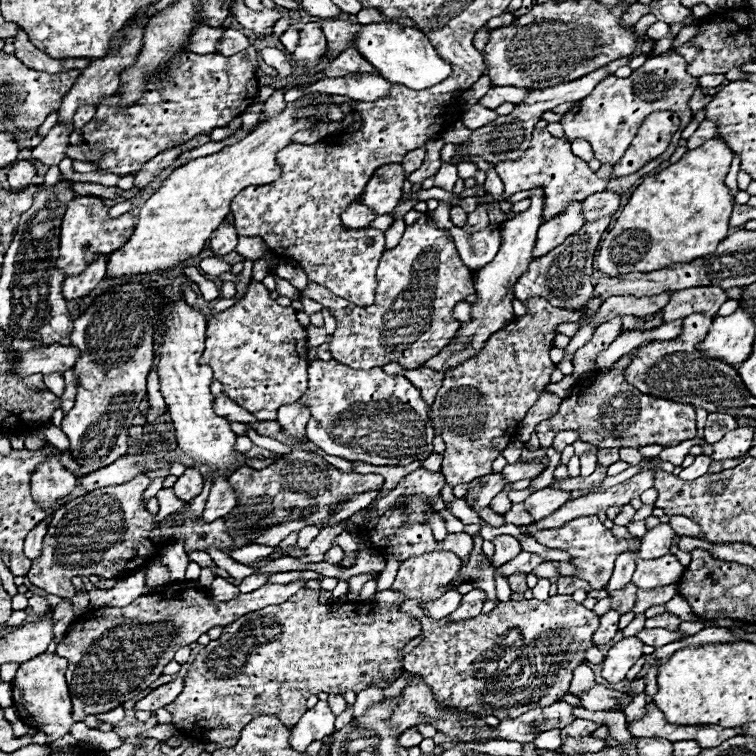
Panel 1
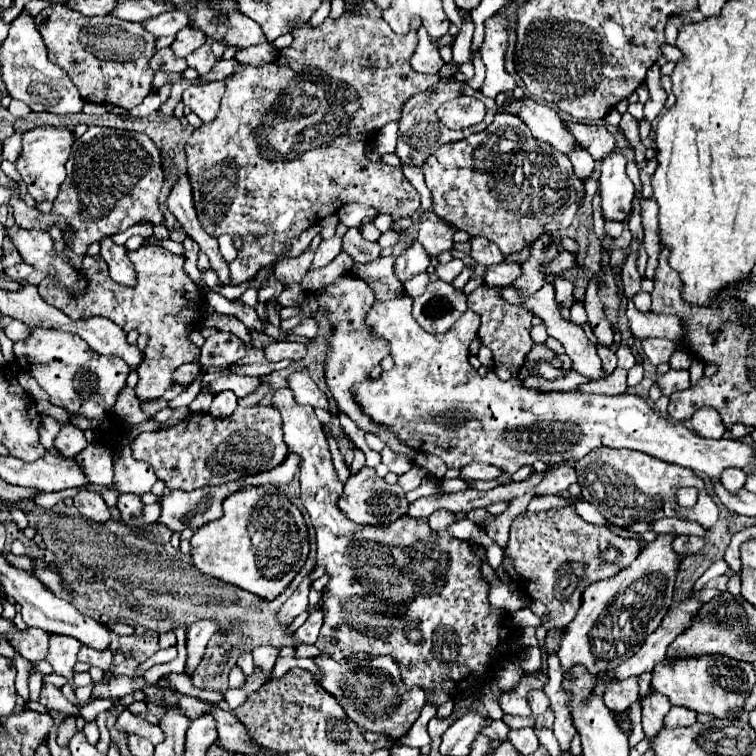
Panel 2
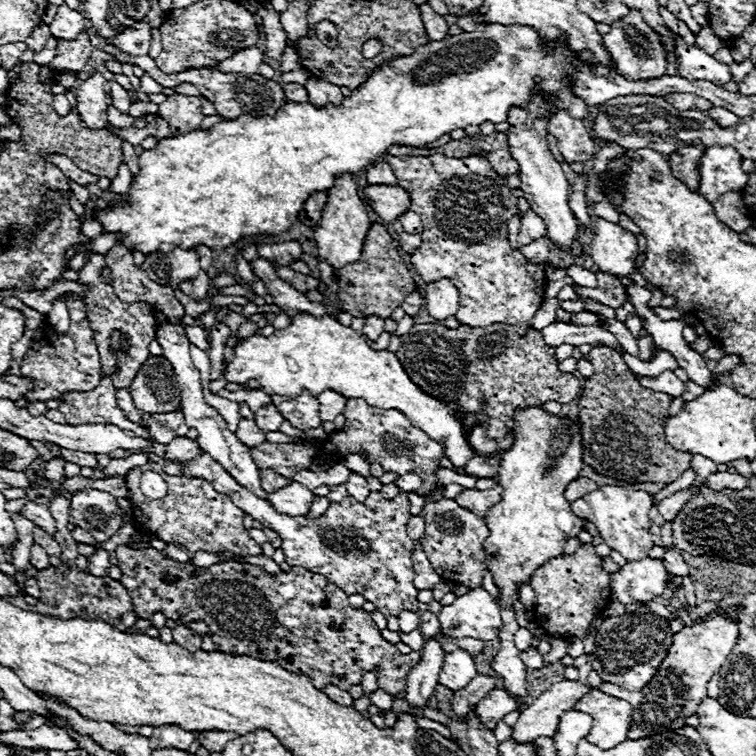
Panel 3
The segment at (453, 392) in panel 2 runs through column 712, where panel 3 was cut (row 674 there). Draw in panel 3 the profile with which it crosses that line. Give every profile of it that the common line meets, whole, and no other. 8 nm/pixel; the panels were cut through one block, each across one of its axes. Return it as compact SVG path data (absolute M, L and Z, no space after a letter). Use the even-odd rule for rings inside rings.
M458 648L450 654L446 654L444 658L444 664L442 664L442 672L440 672L440 684L450 688L450 690L462 690L468 686L468 682L476 676L476 664L474 664L474 658Z

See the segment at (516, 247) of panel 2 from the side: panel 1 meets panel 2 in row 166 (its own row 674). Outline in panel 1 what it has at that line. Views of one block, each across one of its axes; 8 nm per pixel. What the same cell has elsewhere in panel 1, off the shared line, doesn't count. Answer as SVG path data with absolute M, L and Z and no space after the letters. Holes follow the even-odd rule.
M556 594L556 596L550 596L546 602L540 602L540 600L534 600L534 598L532 600L522 600L522 602L508 602L508 604L500 602L494 610L490 610L486 614L480 614L480 616L474 616L472 620L460 620L456 624L448 624L446 618L444 620L432 620L432 618L424 616L424 618L420 618L420 622L422 622L422 642L412 652L408 652L404 656L404 670L414 672L414 674L422 674L426 684L432 688L436 700L440 700L440 704L444 704L444 708L452 708L456 712L458 720L466 720L466 714L470 718L480 718L480 716L496 716L500 720L516 718L516 716L520 716L524 712L530 712L534 708L550 706L550 704L558 702L568 692L568 686L570 686L570 680L572 680L572 670L562 670L562 668L554 670L554 664L558 662L558 664L564 666L566 662L568 664L570 662L574 662L574 664L584 662L584 654L578 654L578 652L584 652L584 650L588 650L592 646L592 632L596 632L596 628L600 624L598 620L600 618L592 610L586 610L582 604L574 602L570 594L566 594L566 596Z

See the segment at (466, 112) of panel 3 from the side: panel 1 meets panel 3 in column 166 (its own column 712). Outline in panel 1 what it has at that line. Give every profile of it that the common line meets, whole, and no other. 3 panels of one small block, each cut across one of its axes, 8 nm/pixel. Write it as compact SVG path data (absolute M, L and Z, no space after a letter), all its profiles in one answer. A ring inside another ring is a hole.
M720 138L708 140L696 150L688 150L676 164L656 176L648 176L622 208L614 228L604 238L598 252L598 268L606 276L628 272L654 272L668 264L692 262L716 250L728 236L728 220L734 194L724 178L732 164L732 150Z

